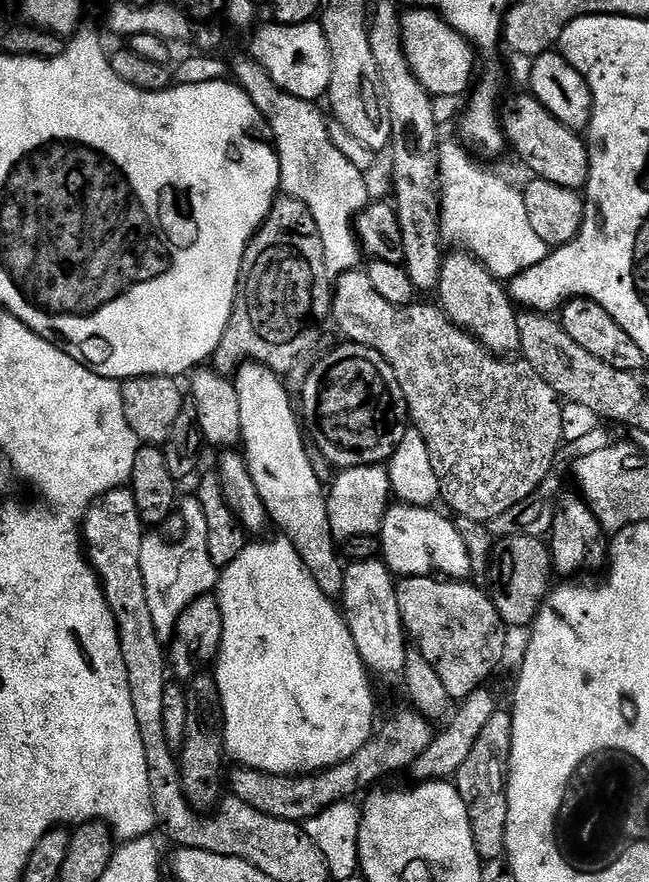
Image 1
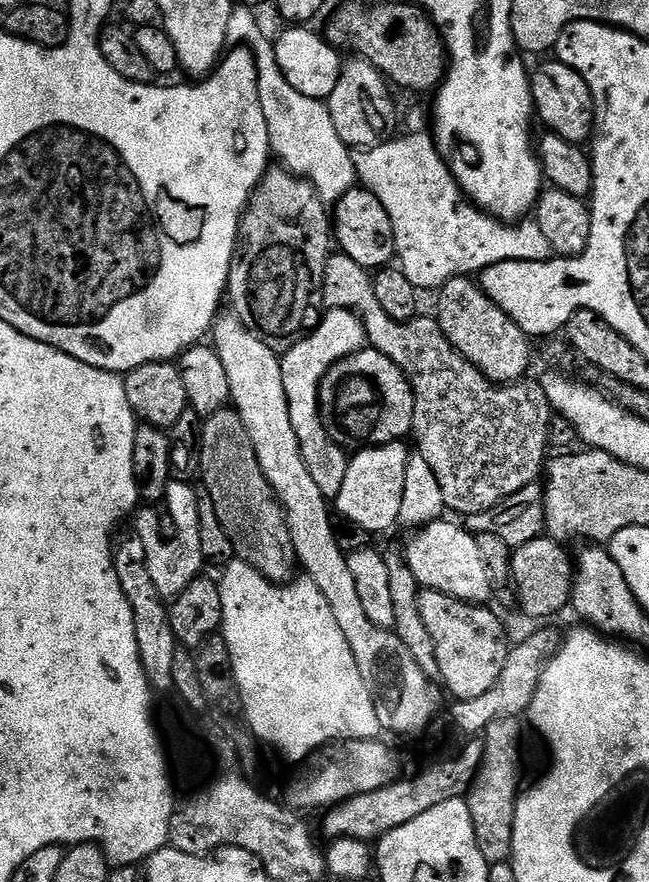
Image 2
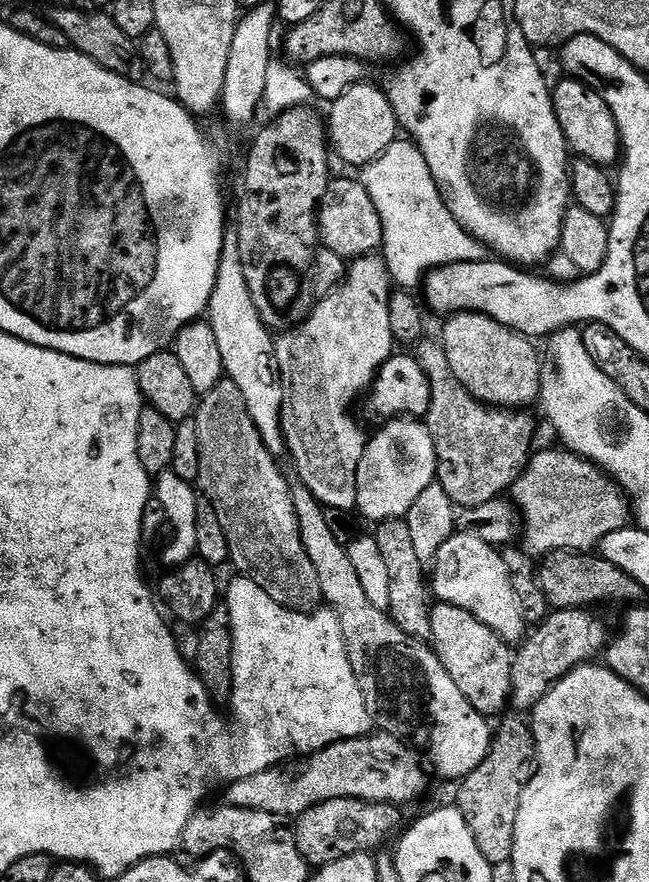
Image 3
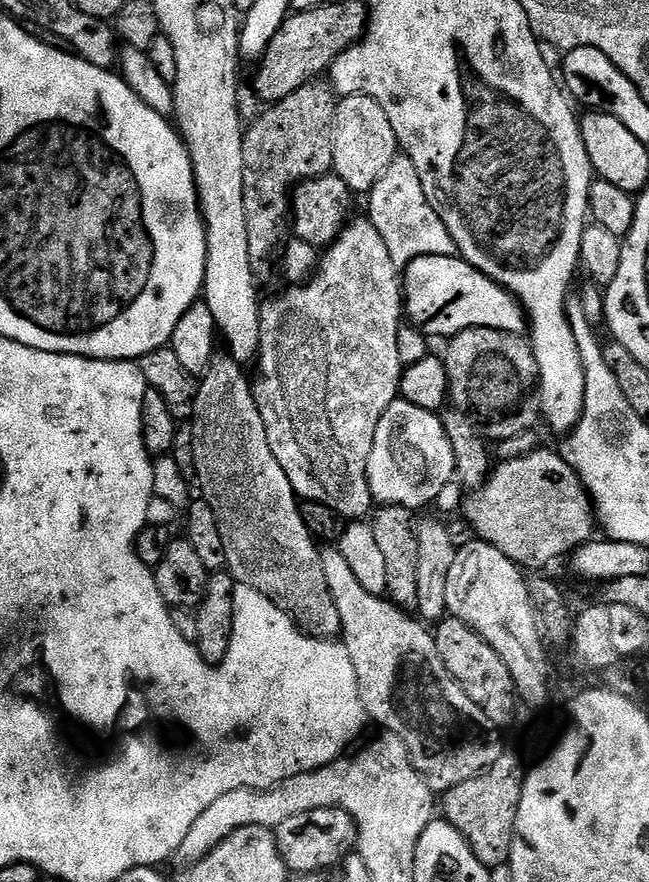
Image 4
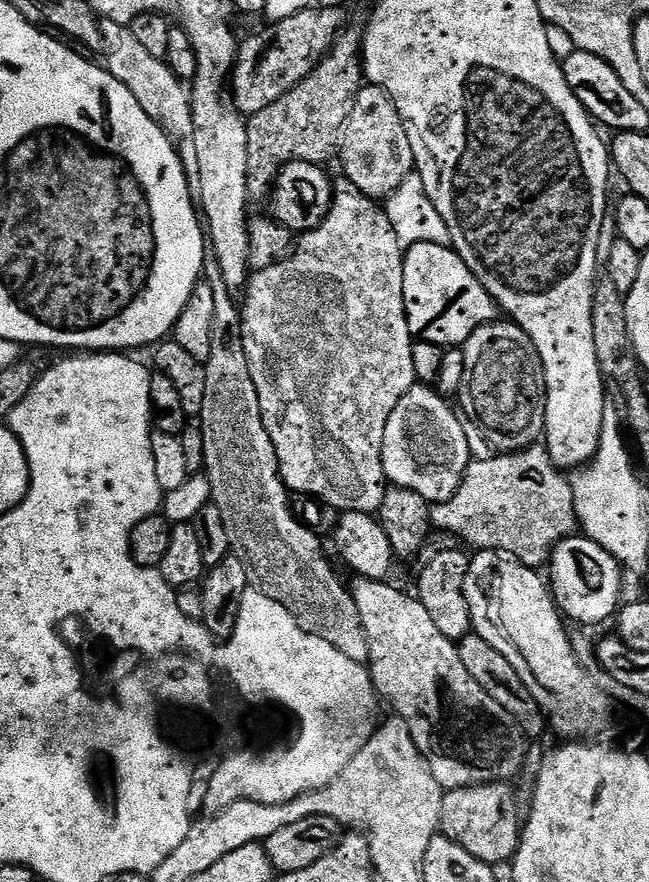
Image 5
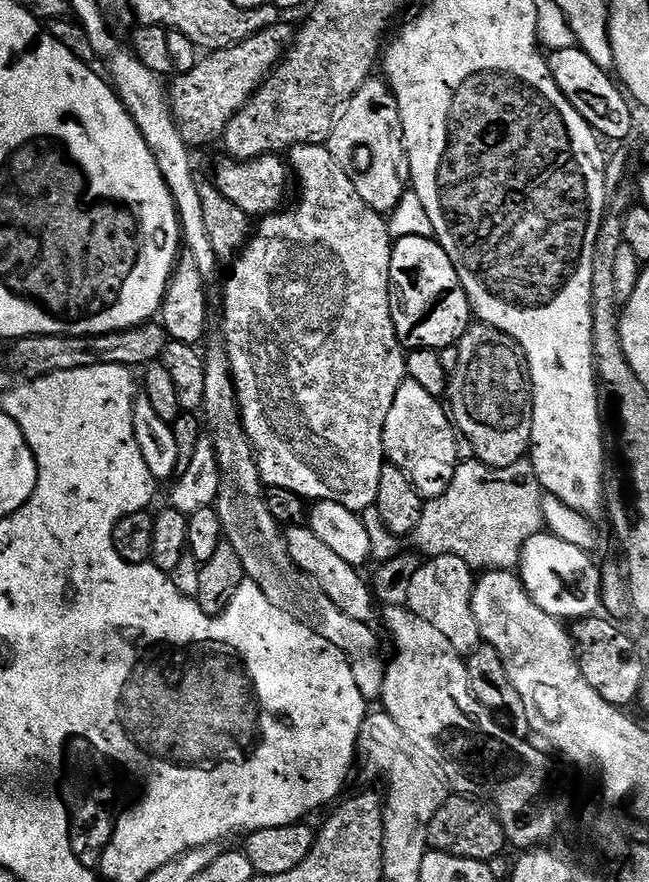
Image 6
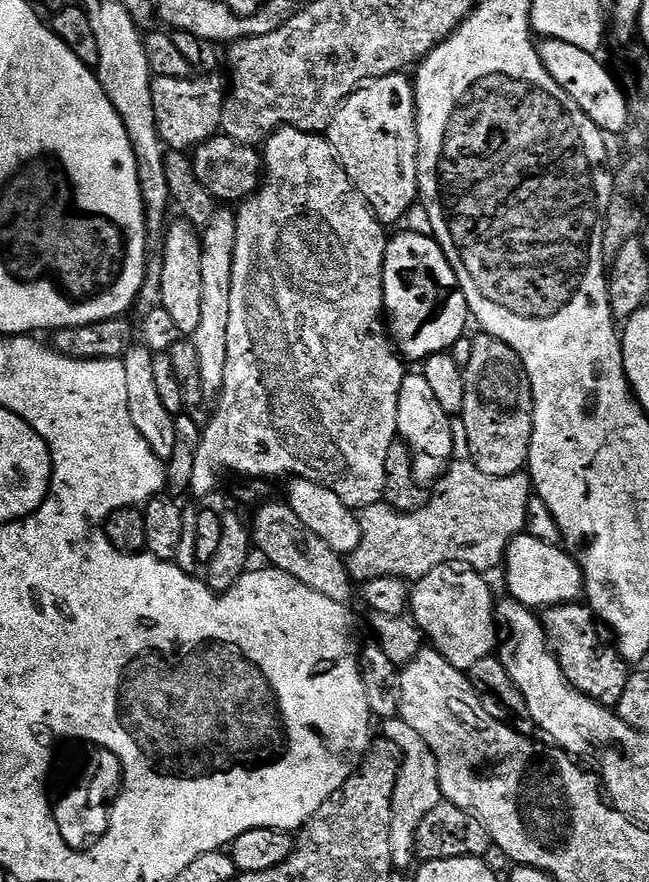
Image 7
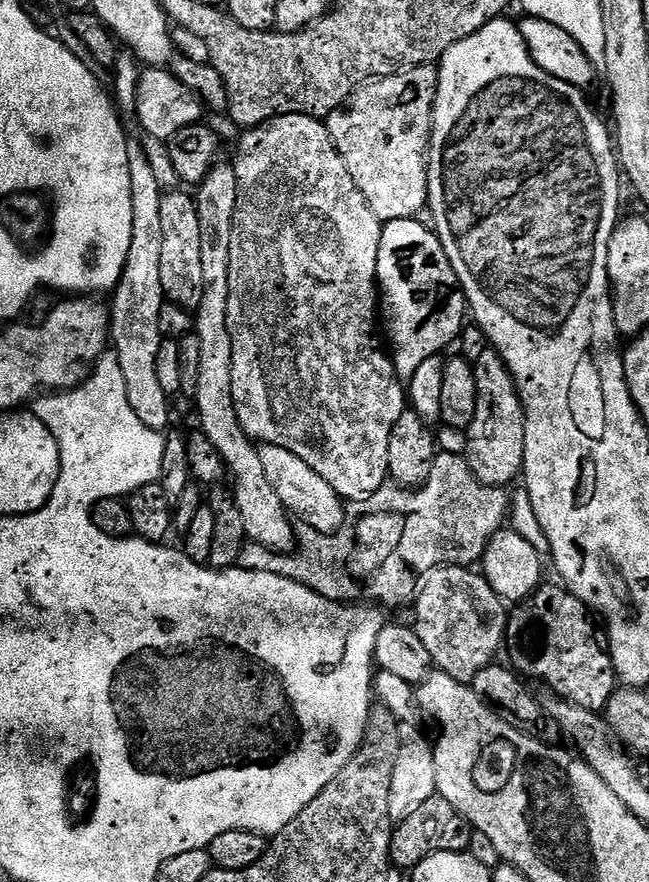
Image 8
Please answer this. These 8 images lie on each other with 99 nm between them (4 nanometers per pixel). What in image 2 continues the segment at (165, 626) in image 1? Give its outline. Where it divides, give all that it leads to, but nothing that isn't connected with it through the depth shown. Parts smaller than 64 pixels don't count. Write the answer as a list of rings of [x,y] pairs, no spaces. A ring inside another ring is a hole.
[[[169,480],[168,489],[162,501],[166,514],[174,518],[176,533],[174,538],[168,541],[168,548],[156,548],[152,552],[152,560],[147,562],[150,578],[154,581],[160,596],[166,600],[172,600],[182,593],[189,584],[202,576],[206,567],[202,554],[202,522],[198,514],[198,494],[192,484],[181,480]]]

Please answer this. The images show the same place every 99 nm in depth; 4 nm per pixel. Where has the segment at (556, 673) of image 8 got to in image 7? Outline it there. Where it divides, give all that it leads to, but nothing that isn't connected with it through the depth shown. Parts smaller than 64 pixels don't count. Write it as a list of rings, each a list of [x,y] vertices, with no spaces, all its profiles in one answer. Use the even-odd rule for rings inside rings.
[[[580,602],[553,604],[552,607],[543,609],[542,623],[566,678],[583,696],[599,700],[606,705],[611,705],[618,698],[622,698],[622,690],[630,675],[629,665],[613,645],[611,648],[600,637],[601,625],[591,608]]]

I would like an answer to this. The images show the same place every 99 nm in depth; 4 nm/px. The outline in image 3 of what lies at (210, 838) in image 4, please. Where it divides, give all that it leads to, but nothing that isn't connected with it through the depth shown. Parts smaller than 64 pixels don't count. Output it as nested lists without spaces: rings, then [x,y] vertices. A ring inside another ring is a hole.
[[[369,734],[359,740],[328,744],[319,752],[273,764],[270,770],[262,770],[262,774],[229,784],[227,803],[233,808],[262,810],[281,818],[301,816],[310,806],[343,796],[405,806],[423,794],[424,779],[424,765],[409,745],[387,734]]]

